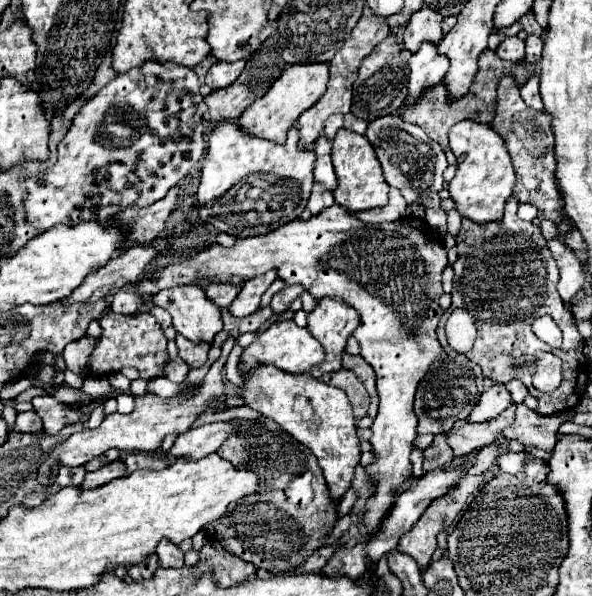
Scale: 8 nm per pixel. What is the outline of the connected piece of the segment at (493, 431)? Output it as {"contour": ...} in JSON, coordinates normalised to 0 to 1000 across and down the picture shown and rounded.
{"contour":[[[870,676],[856,683],[840,703],[816,706],[816,710],[789,710],[785,716],[762,723],[755,740],[765,750],[769,763],[785,763],[806,750],[819,750],[840,740],[850,720],[867,710],[867,700],[870,700]]]}

